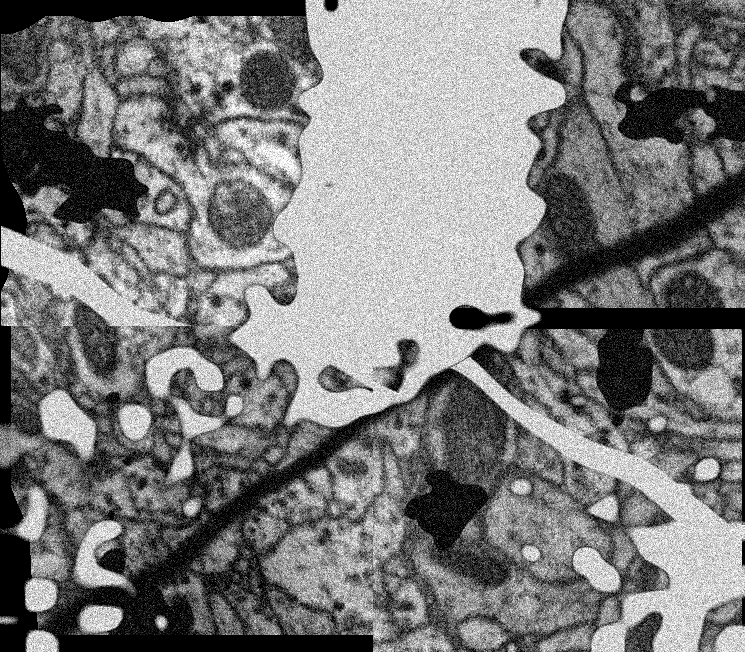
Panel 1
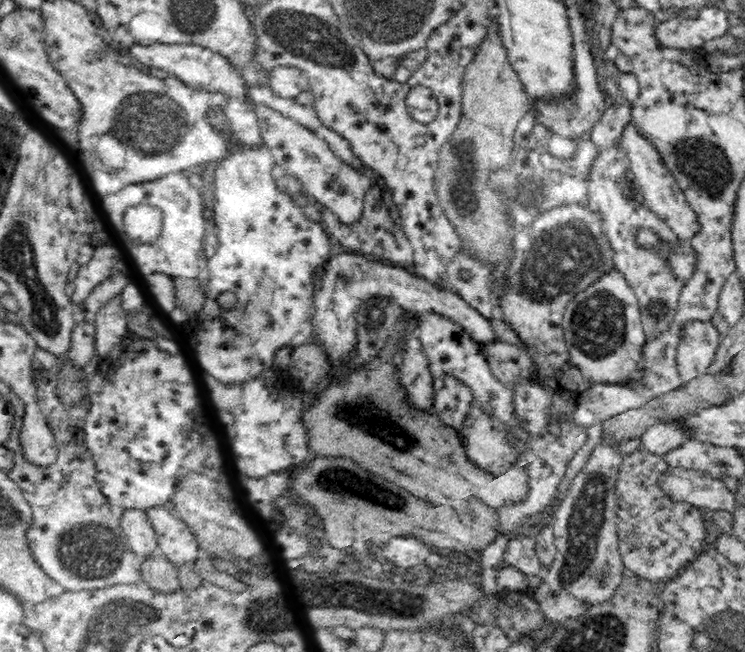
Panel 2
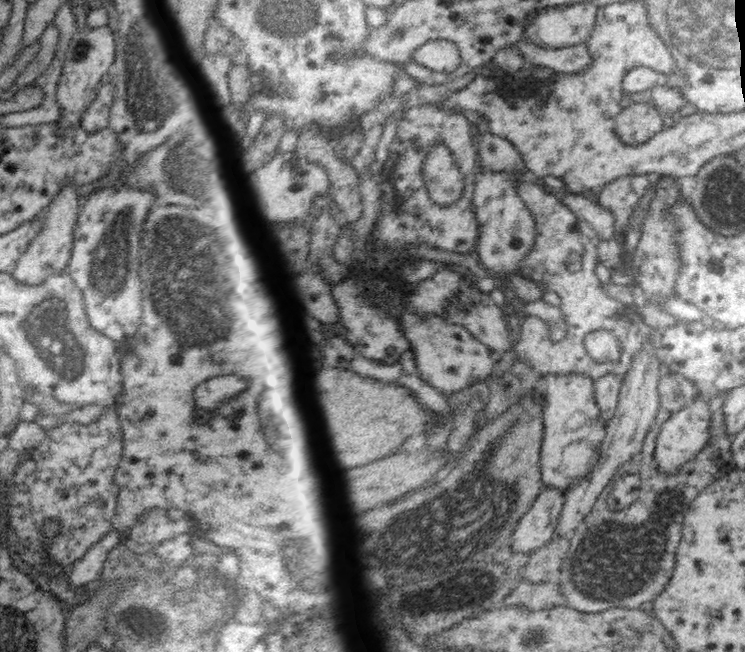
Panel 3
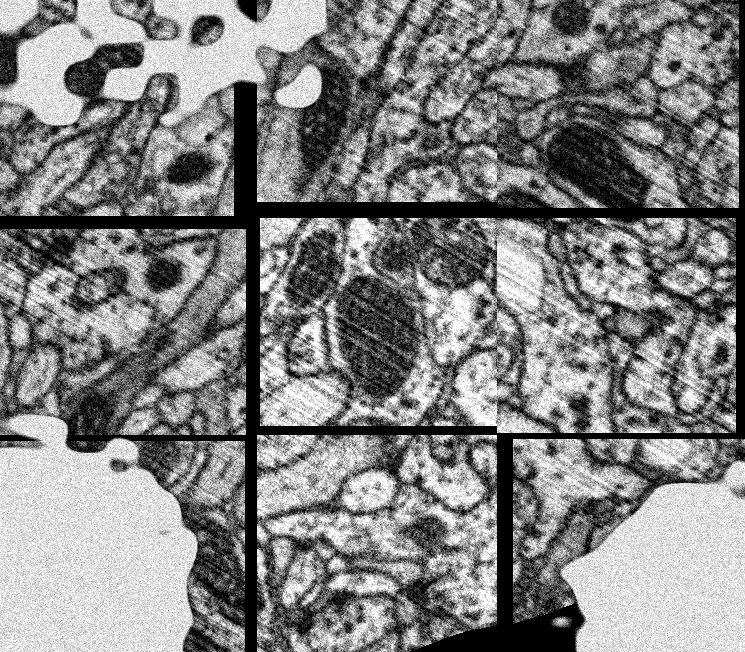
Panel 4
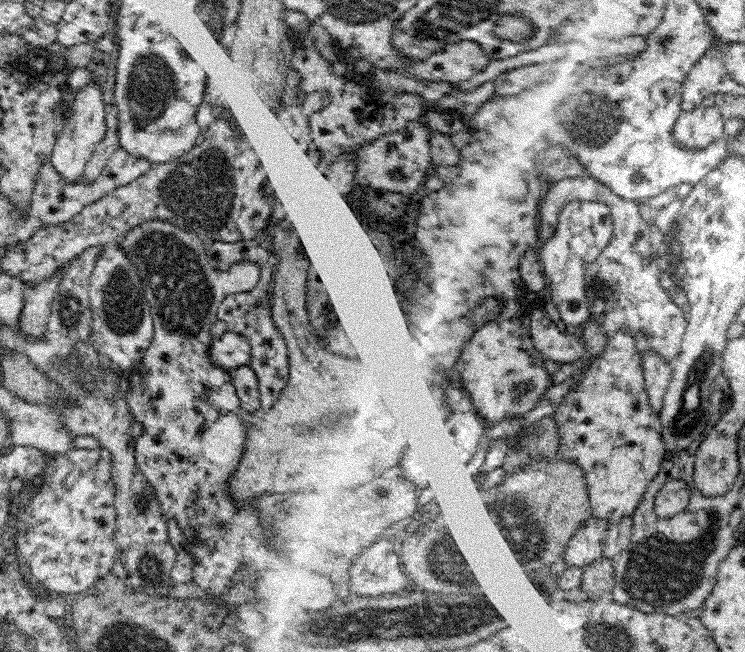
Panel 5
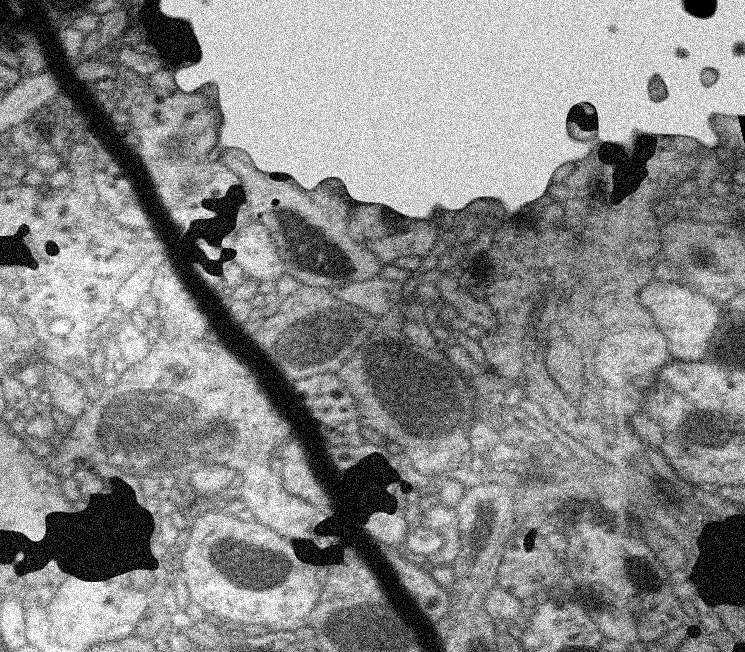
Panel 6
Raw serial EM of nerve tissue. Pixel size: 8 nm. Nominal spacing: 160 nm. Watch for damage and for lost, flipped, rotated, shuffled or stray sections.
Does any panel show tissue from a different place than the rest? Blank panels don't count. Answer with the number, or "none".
6

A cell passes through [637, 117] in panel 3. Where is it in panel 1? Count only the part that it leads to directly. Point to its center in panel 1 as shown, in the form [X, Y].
[163, 251]

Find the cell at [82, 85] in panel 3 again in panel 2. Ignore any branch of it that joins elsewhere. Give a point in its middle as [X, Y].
[664, 198]

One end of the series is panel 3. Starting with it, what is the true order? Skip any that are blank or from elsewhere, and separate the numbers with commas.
3, 5, 2, 1, 4

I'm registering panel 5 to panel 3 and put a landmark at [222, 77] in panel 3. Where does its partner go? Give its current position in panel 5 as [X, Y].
[299, 51]

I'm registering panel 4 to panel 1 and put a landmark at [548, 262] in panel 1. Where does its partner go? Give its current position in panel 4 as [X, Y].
[350, 146]

